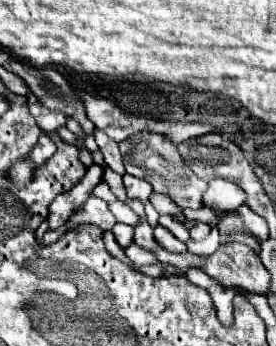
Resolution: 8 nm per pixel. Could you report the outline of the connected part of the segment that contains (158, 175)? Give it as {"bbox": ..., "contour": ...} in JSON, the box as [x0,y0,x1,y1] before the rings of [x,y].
{"bbox":[119,131,207,209],"contour":[[[141,131],[137,135],[131,135],[129,139],[121,141],[119,143],[119,149],[121,149],[121,155],[123,155],[123,161],[125,161],[125,169],[127,173],[135,175],[135,177],[141,177],[141,179],[147,179],[151,185],[153,185],[153,191],[157,193],[165,193],[169,195],[177,205],[181,207],[193,207],[193,209],[199,209],[203,203],[201,203],[201,197],[207,189],[207,183],[201,181],[187,165],[185,161],[181,159],[177,147],[163,135],[159,133],[149,133],[149,131]]]}

